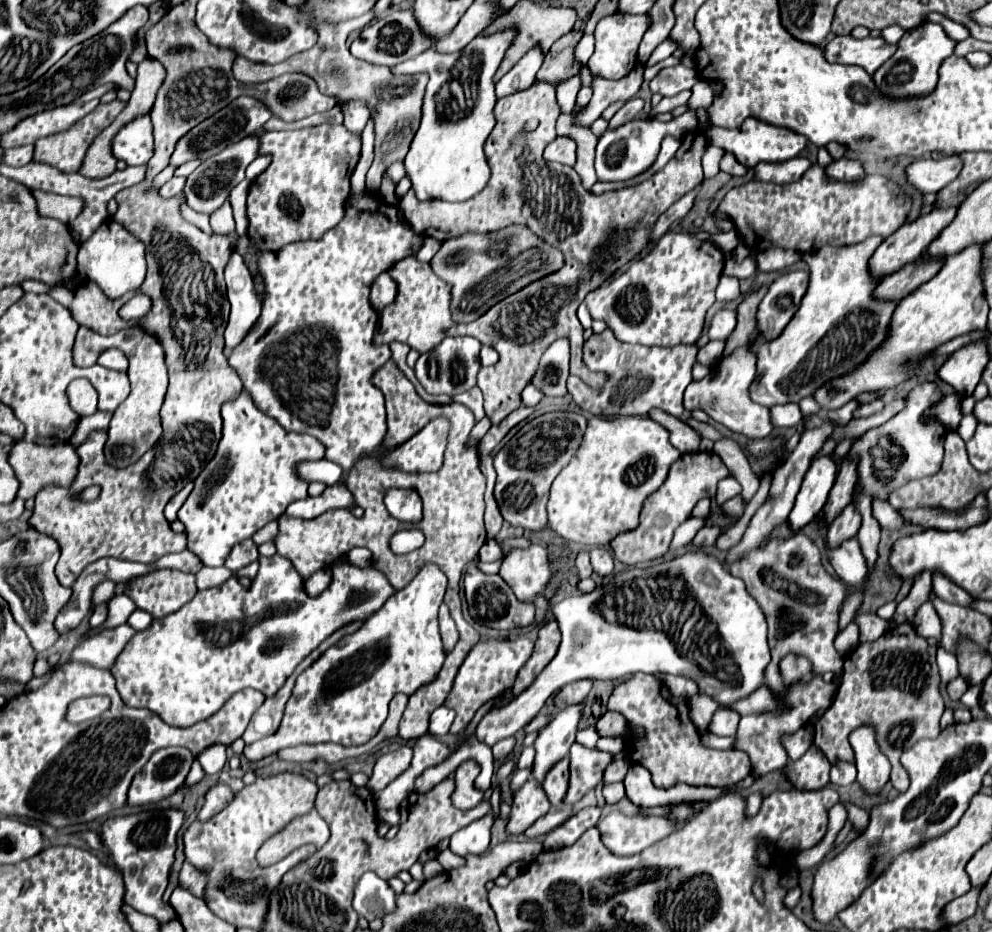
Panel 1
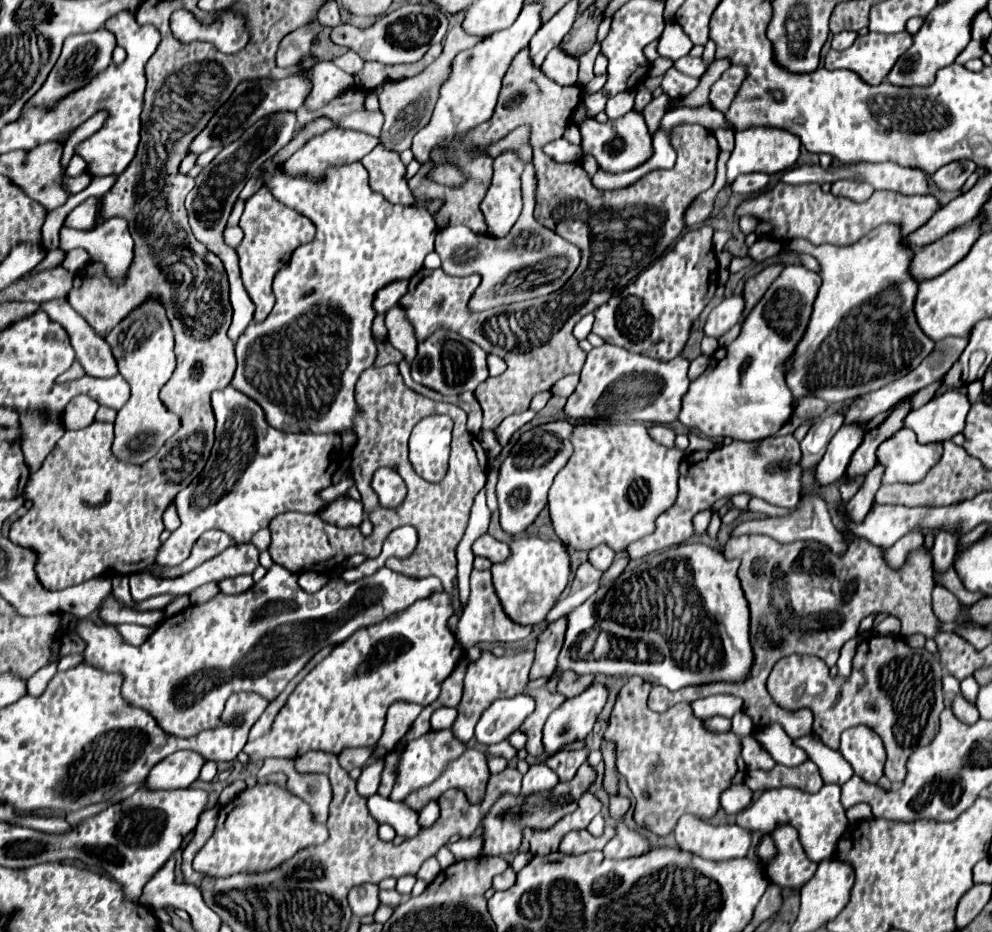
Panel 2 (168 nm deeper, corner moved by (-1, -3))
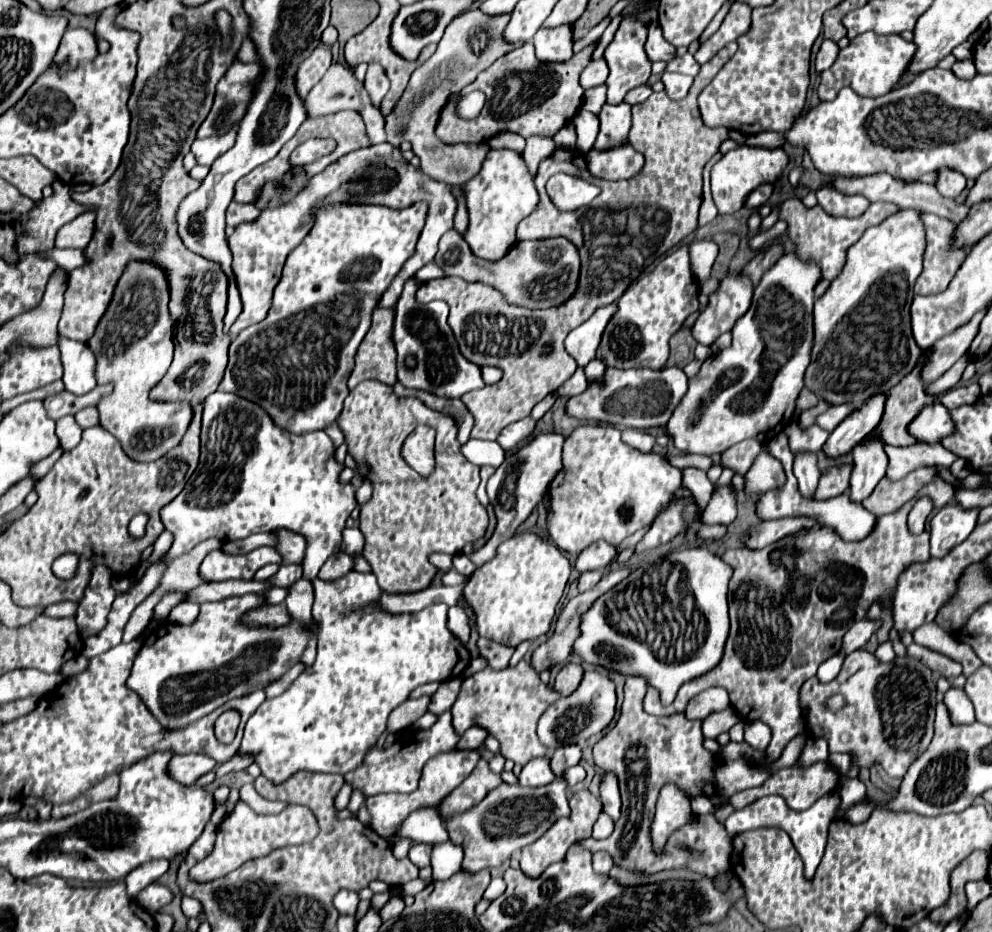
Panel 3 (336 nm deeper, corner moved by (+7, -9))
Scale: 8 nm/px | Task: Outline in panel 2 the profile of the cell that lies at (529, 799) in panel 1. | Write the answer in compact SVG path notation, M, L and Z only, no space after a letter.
M534 763L530 765L528 773L524 775L522 781L522 795L532 795L532 793L544 793L552 791L558 785L558 777L552 769L548 769L544 763Z

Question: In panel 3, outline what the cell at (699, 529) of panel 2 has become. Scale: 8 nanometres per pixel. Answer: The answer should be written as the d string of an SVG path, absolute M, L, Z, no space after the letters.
M688 467L682 470L682 484L692 492L698 505L698 515L694 522L700 522L704 511L713 493L714 486L703 470Z

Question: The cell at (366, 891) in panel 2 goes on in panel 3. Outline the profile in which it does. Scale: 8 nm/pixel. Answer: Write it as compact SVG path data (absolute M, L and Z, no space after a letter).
M338 891L334 895L334 907L340 911L340 915L354 915L358 909L358 893L356 891Z

